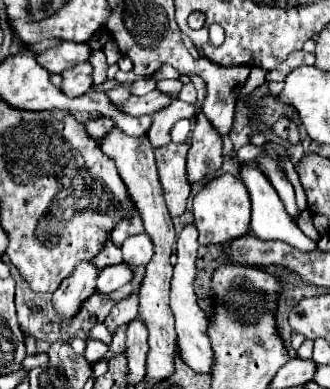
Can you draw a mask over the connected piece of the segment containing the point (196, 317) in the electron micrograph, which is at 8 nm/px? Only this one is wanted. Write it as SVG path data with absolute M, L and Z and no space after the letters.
M193 223L185 225L179 239L177 239L177 265L171 279L171 311L175 317L175 331L177 331L177 345L181 359L199 373L213 373L215 355L211 349L211 341L207 335L207 319L197 305L197 297L193 293L193 279L195 279L195 257L197 257L197 227Z

